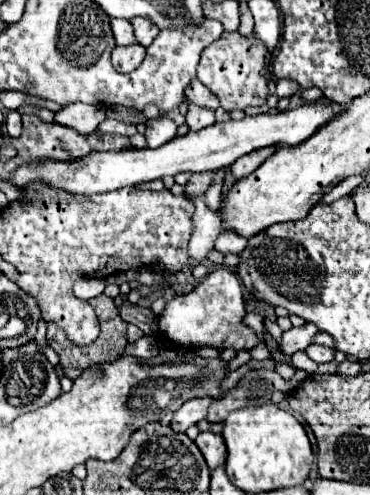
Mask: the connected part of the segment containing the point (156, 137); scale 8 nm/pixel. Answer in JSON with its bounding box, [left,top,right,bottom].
[145,116,177,148]

